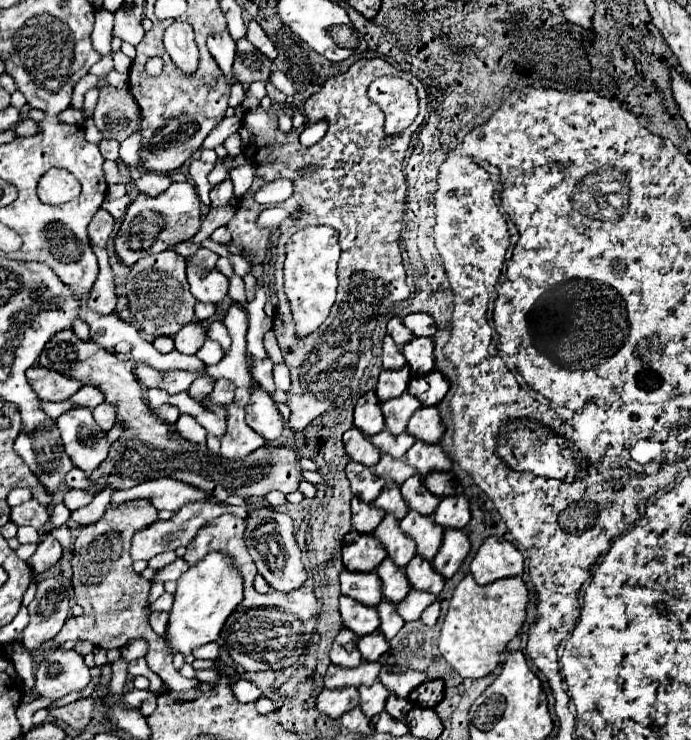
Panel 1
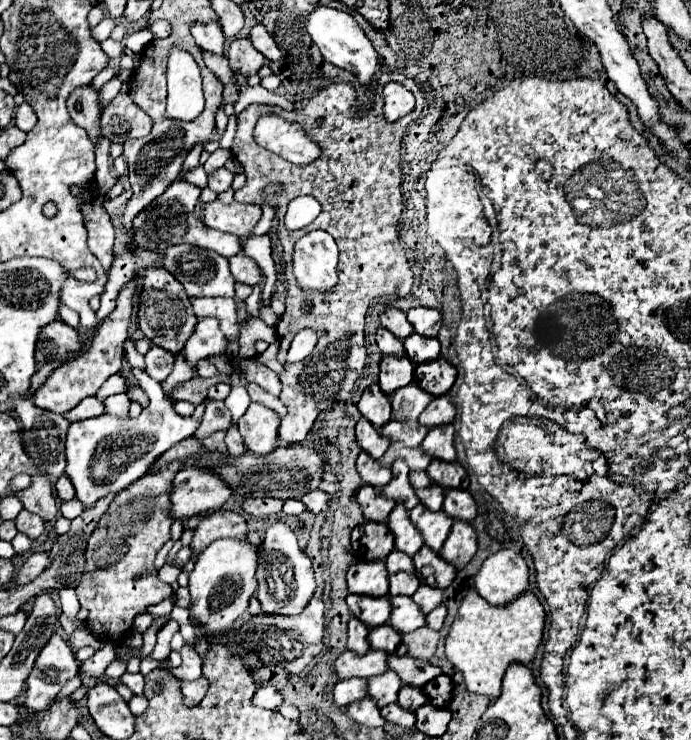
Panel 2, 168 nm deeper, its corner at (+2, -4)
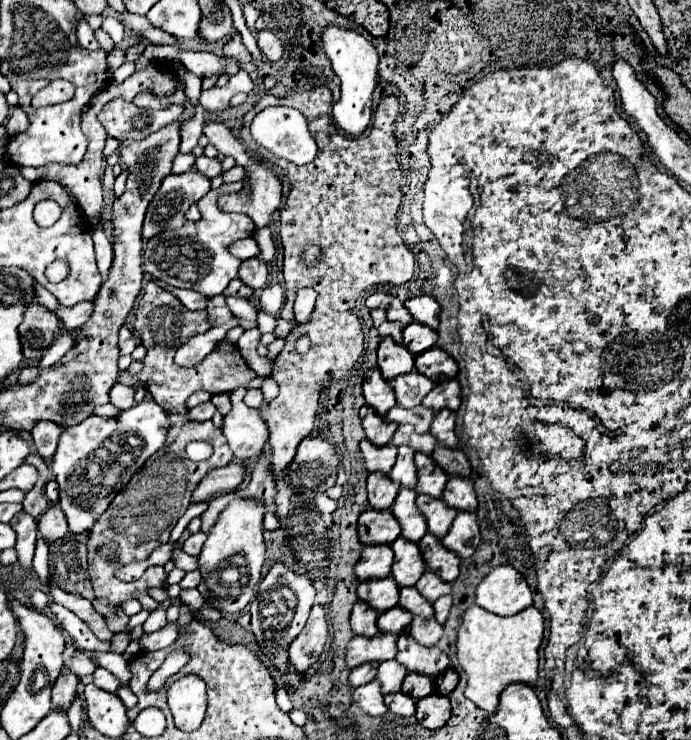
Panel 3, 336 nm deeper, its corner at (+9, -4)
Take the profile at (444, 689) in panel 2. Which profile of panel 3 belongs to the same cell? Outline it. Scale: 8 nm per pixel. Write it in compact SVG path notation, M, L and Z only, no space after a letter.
M446 670L444 674L438 674L434 680L436 680L436 690L434 692L442 694L442 696L448 696L458 684L458 674L456 674L456 670Z

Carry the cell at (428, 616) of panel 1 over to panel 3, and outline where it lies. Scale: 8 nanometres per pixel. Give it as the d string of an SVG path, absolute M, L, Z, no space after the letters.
M442 596L442 598L438 598L436 602L432 602L436 622L440 622L440 624L444 624L444 622L446 622L448 612L450 612L450 606L452 606L452 598L450 598L450 596Z

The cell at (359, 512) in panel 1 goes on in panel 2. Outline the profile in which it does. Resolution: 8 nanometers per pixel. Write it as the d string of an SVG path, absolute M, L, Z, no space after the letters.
M363 484L361 486L361 490L357 494L357 502L361 504L365 518L367 520L375 520L375 522L385 522L387 516L391 514L391 510L397 504L391 498L385 498L381 494L381 490L377 490L371 484Z

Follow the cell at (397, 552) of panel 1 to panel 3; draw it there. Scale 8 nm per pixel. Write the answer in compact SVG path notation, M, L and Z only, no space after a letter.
M402 488L390 508L390 512L394 514L394 518L402 528L402 538L408 538L408 542L418 542L428 532L426 522L418 512L414 500L416 500L416 492Z

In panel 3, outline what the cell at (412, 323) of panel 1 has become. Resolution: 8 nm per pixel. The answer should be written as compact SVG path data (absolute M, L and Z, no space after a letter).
M416 296L412 300L406 300L404 304L406 304L408 312L412 314L412 318L418 324L424 324L424 326L428 326L432 330L438 328L440 306L438 306L438 302L432 296Z

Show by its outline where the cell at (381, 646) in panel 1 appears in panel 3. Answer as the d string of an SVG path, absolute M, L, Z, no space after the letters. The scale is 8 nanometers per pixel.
M394 606L392 610L386 610L378 618L378 630L380 632L390 632L390 634L402 634L406 626L412 622L412 614Z

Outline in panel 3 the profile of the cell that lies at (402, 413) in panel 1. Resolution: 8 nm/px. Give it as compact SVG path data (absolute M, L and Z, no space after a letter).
M412 370L408 374L394 378L392 388L396 394L396 404L412 408L412 406L418 406L422 402L422 398L434 388L434 382L428 380L426 376L418 374L416 370Z

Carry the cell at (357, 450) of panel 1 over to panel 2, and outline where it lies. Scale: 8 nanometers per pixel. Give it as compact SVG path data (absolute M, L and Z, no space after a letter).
M361 418L357 422L357 444L375 460L379 460L385 450L389 448L391 440L381 436L381 432L367 420L367 418Z

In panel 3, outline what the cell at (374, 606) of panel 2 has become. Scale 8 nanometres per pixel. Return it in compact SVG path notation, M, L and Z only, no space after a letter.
M392 578L368 580L356 588L356 596L360 602L382 612L398 604L398 586Z

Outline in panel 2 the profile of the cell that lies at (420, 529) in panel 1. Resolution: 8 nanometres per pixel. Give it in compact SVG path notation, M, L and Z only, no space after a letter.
M417 504L409 514L411 514L411 520L415 522L415 526L419 528L419 532L423 534L425 544L431 550L439 552L451 530L451 524L453 524L451 516L447 516L443 510L431 512L423 504Z

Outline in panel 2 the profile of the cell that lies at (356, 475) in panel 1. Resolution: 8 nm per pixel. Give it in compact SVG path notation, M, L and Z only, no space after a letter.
M367 452L359 454L359 458L357 458L357 470L359 470L363 482L367 482L367 484L371 484L375 488L383 488L393 478L391 468L381 466L379 460L369 458Z

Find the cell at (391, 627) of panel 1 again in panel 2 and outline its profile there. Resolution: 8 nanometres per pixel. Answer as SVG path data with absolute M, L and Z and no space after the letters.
M391 596L391 604L393 604L393 612L389 622L391 626L395 626L395 630L401 630L405 634L425 626L423 612L409 596Z

